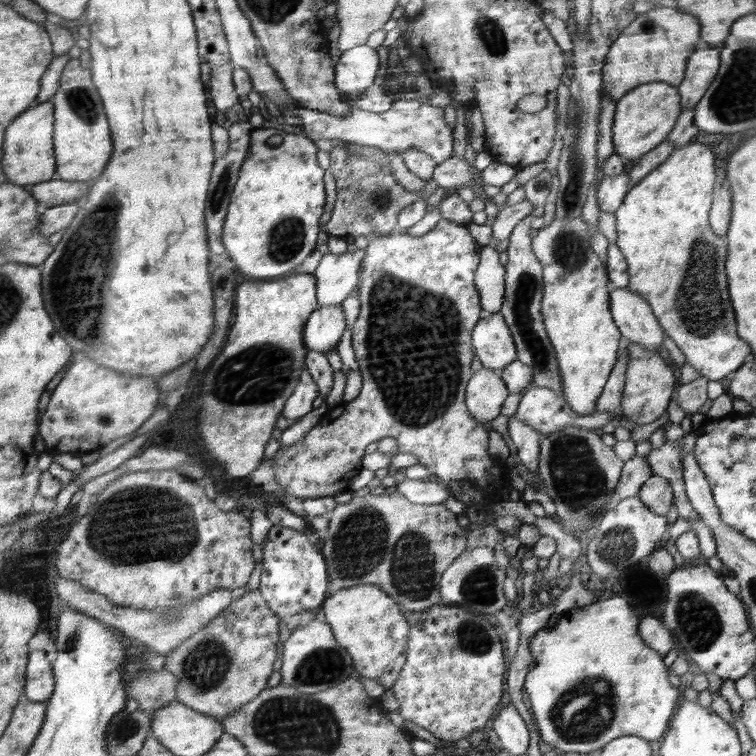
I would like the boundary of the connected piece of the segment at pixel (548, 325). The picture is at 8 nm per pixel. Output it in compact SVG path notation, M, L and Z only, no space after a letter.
M582 216L555 219L531 238L532 252L543 269L541 313L545 331L555 348L563 382L562 396L573 411L586 416L598 408L608 377L616 365L619 328L610 316L609 278L603 260L592 250L591 230Z

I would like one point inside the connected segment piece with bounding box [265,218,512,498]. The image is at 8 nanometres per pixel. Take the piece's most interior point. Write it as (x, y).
(419, 303)

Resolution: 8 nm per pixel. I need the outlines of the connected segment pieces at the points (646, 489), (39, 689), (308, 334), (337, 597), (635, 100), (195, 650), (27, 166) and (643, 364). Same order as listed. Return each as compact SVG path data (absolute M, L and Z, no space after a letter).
M654 475L648 478L637 495L655 514L666 517L672 508L673 489L666 478Z
M46 650L32 652L32 662L27 676L27 700L50 701L56 692L55 667L48 657L49 653Z
M341 305L319 306L307 321L303 339L308 350L326 354L332 348L337 348L345 328L347 324Z
M376 585L351 586L332 594L320 608L320 614L321 619L332 625L335 638L339 641L340 646L346 647L348 654L353 658L355 670L364 678L372 678L378 684L382 684L385 689L391 689L403 670L404 662L407 662L406 644L410 644L408 630L411 630L391 595Z
M648 82L626 93L615 104L612 141L615 152L636 162L644 154L666 141L682 116L682 96L679 89L667 82Z
M247 589L240 599L165 654L163 669L179 679L177 700L221 721L236 714L263 692L274 672L278 624L280 618L268 607L262 592Z
M53 100L22 114L10 128L6 137L6 158L1 164L7 182L17 185L39 185L55 179L56 176L56 105Z
M628 342L626 363L626 382L621 399L622 410L625 418L636 424L650 424L658 420L668 404L672 402L672 392L674 392L674 382L676 376L672 368L658 356L655 350L645 349L642 345Z

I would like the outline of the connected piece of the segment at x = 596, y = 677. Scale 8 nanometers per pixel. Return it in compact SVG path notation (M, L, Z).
M614 596L614 598L608 598L608 600L603 602L595 601L593 604L568 610L568 614L562 616L554 626L541 628L529 640L528 648L535 666L528 671L523 686L528 692L532 714L536 718L537 729L544 748L553 748L558 753L576 752L589 754L604 749L604 746L607 746L609 742L626 735L636 735L656 743L659 743L660 739L662 739L663 734L670 728L670 722L680 706L682 700L681 691L678 690L678 687L672 686L668 682L668 670L666 670L666 666L662 662L662 656L660 656L659 651L642 642L642 634L638 634L638 622L640 620L632 612L628 602L624 598Z

